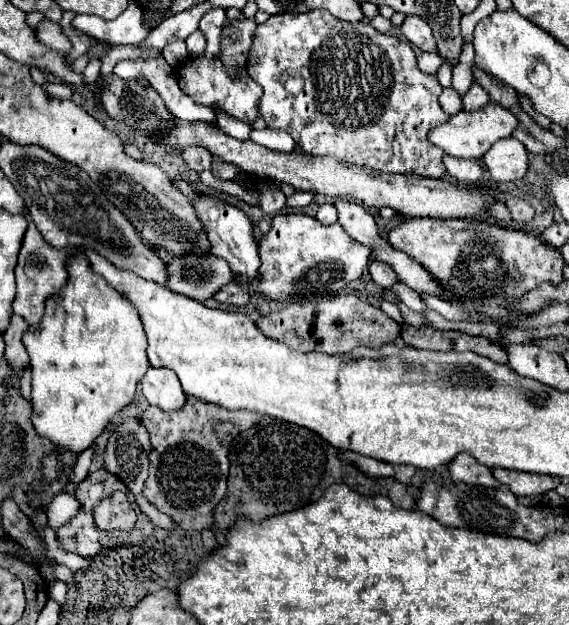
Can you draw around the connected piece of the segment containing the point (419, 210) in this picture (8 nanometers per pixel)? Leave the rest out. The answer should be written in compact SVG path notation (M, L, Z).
M176 120L172 124L170 134L162 140L164 146L168 146L168 152L182 152L190 144L200 144L208 148L214 156L220 156L222 160L228 160L230 164L236 164L246 174L260 176L260 178L272 178L278 182L288 182L298 190L312 190L316 194L332 196L332 198L354 198L366 208L384 208L390 206L398 214L406 218L474 218L486 212L486 206L494 202L494 198L486 192L468 192L464 186L450 186L442 180L434 178L418 178L418 176L398 176L398 174L378 174L364 166L346 164L336 158L318 158L318 156L306 156L306 154L284 154L276 152L264 146L258 146L252 140L236 140L226 136L220 128L208 124L208 122L182 122Z

